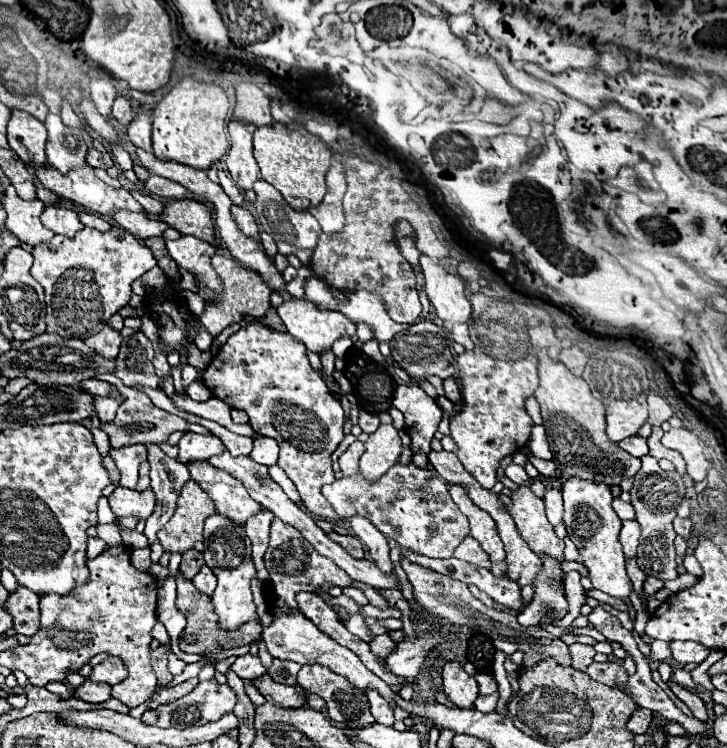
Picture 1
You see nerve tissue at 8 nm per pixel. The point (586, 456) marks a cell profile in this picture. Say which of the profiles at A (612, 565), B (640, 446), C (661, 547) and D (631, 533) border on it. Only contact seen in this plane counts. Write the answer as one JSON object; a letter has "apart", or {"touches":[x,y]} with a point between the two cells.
{"A":{"touches":[588,479]},"B":{"touches":[626,451]},"C":{"touches":[639,468]},"D":"apart"}

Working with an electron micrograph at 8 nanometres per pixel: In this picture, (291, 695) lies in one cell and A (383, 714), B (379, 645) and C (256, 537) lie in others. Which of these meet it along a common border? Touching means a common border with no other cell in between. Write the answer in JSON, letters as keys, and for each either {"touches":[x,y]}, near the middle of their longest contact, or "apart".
{"A":"apart","B":"apart","C":"apart"}

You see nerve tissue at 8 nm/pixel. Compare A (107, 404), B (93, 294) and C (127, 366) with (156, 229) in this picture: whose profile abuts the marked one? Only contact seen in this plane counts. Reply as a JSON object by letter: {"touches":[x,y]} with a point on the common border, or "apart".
{"A":"apart","B":{"touches":[128,232]},"C":"apart"}

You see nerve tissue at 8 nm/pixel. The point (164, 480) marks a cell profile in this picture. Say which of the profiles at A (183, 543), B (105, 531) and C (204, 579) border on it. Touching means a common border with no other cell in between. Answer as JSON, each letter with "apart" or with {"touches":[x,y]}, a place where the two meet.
{"A":{"touches":[174,509]},"B":"apart","C":"apart"}

